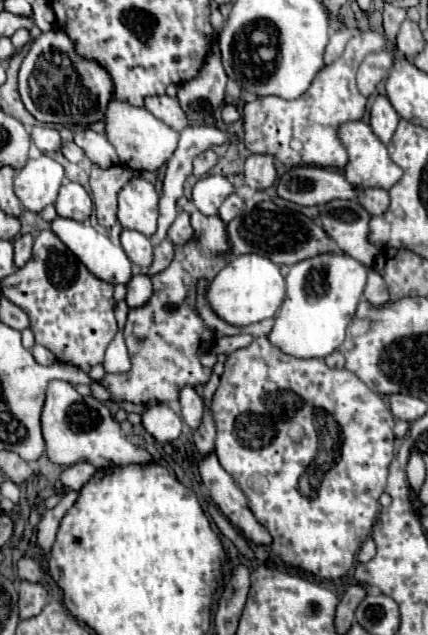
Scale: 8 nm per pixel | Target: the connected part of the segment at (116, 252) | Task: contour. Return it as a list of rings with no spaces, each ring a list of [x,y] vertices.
[[[55,218],[51,222],[51,230],[61,238],[61,242],[81,260],[97,278],[109,282],[109,284],[127,284],[131,280],[131,260],[127,258],[125,250],[121,246],[115,246],[105,234],[99,234],[85,222],[75,222],[67,218]]]

